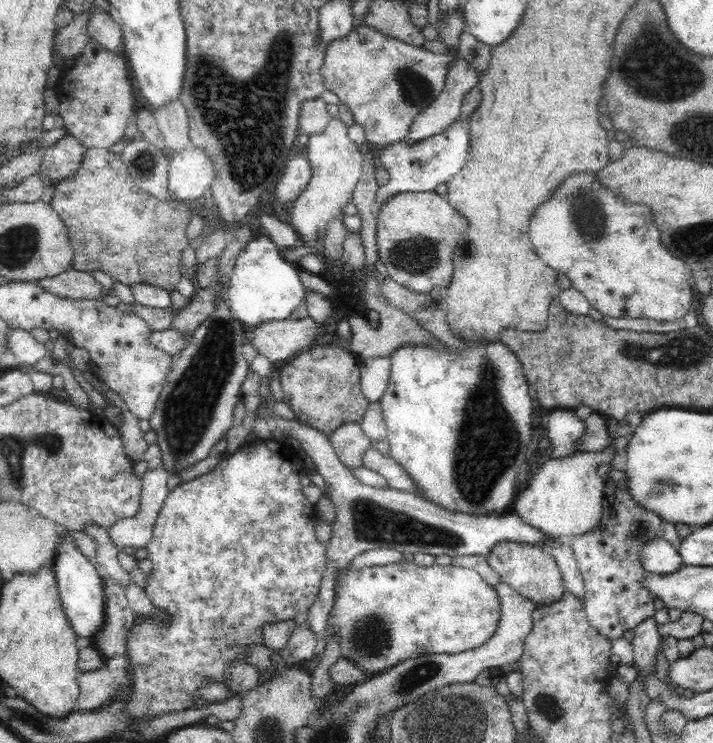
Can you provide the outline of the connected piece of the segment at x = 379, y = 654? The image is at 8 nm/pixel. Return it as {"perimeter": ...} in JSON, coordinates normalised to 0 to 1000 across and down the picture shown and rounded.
{"perimeter":[[[562,754],[509,763],[505,769],[491,767],[460,828],[459,853],[463,853],[461,859],[473,853],[480,887],[492,891],[508,904],[522,906],[589,882],[642,880],[651,875],[668,875],[684,864],[684,859],[690,859],[698,834],[698,798],[666,767],[637,759],[617,762],[612,756],[606,762],[592,763],[581,755]]]}

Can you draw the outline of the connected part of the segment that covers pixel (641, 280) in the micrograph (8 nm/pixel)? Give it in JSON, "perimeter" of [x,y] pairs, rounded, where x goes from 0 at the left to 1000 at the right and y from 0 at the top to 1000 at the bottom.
{"perimeter":[[[825,231],[802,234],[780,256],[783,258],[771,272],[763,272],[749,283],[741,304],[742,324],[752,345],[771,361],[797,371],[801,385],[826,404],[829,415],[846,425],[861,428],[912,428],[940,433],[954,431],[973,412],[975,367],[965,354],[931,334],[926,326],[926,310],[909,277],[884,275],[878,266],[853,258],[853,253]]]}

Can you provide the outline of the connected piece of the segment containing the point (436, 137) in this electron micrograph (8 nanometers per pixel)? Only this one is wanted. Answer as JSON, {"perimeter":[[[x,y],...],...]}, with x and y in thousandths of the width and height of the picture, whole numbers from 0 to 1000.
{"perimeter":[[[640,159],[626,175],[617,180],[609,180],[603,186],[595,186],[583,194],[550,192],[536,201],[530,221],[547,234],[543,248],[532,252],[527,260],[527,272],[522,277],[529,288],[540,273],[558,260],[590,260],[609,257],[616,248],[627,245],[645,231],[655,215],[658,203],[658,166],[649,164],[648,159]]]}

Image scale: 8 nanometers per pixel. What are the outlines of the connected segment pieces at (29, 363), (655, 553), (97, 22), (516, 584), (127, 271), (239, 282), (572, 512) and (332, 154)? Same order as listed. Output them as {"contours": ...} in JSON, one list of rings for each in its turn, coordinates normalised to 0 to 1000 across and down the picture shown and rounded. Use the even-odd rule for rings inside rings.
{"contours":[[[[11,443],[11,475],[22,491],[34,497],[48,497],[53,485],[66,479],[69,474],[59,462],[53,462],[42,448],[34,443]]],[[[917,724],[898,740],[896,754],[900,766],[912,771],[933,774],[950,769],[958,759],[948,738],[931,724]]],[[[132,9],[122,30],[123,48],[163,74],[174,74],[170,38],[153,15]]],[[[701,729],[690,738],[682,754],[687,763],[701,774],[704,782],[755,816],[771,816],[783,810],[791,799],[792,791],[780,752],[762,736],[724,729]]],[[[121,201],[109,229],[98,240],[70,246],[77,256],[69,277],[94,304],[102,336],[100,357],[104,362],[119,367],[146,365],[160,378],[178,382],[208,381],[237,394],[248,388],[252,363],[257,361],[254,342],[258,332],[266,328],[266,323],[258,316],[269,292],[262,273],[248,276],[241,271],[224,271],[216,262],[199,257],[185,242],[167,209],[156,206],[153,201]]],[[[376,319],[348,324],[331,349],[317,390],[325,425],[346,443],[381,429],[397,432],[407,428],[429,393],[414,361],[415,355],[401,350]]],[[[854,599],[839,610],[809,610],[794,614],[794,616],[769,618],[755,635],[743,638],[741,654],[724,665],[718,688],[724,689],[732,701],[773,724],[790,724],[794,728],[801,728],[801,725],[815,721],[816,717],[836,713],[836,708],[842,708],[849,657],[849,646],[839,639],[839,630],[844,624],[853,624],[863,611],[863,603]]],[[[474,157],[464,159],[450,179],[433,182],[428,206],[436,223],[436,241],[410,277],[405,301],[424,318],[432,341],[443,342],[456,319],[460,297],[480,289],[484,276],[495,268],[495,256],[508,234],[509,210],[504,197],[488,184],[488,171]]]]}

